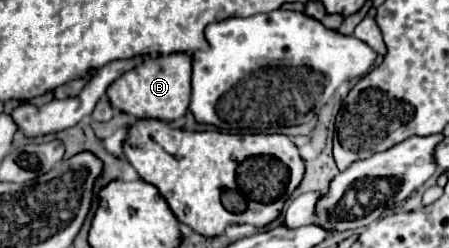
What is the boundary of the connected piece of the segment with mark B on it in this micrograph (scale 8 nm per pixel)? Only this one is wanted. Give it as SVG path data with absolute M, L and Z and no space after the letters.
M169 54L145 58L137 68L119 76L109 88L107 96L113 108L119 108L135 118L157 118L157 120L177 120L189 112L191 100L191 56L189 54Z

